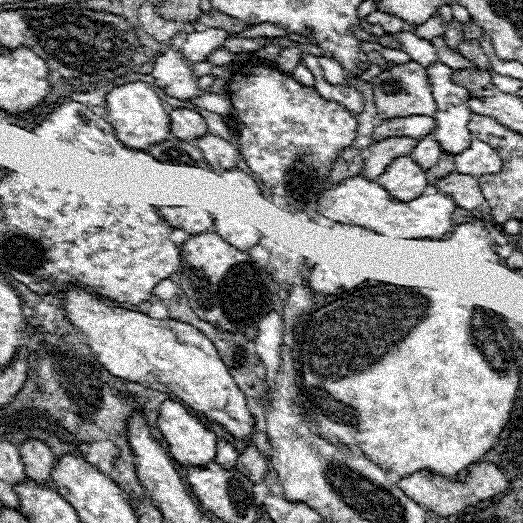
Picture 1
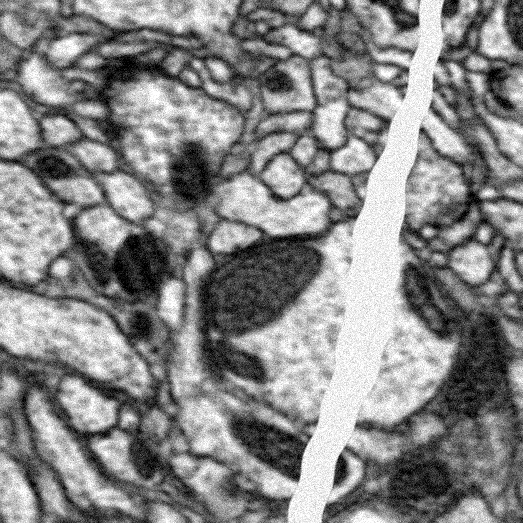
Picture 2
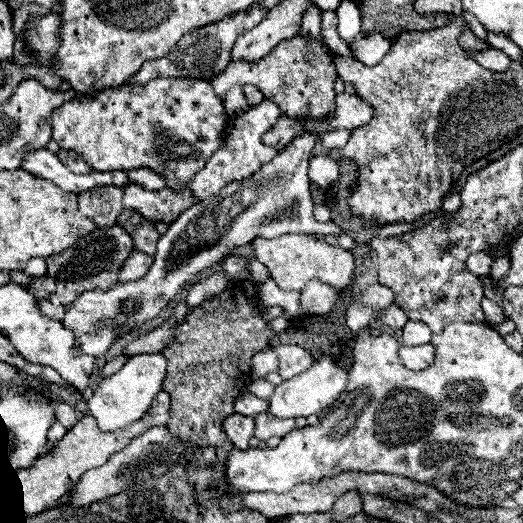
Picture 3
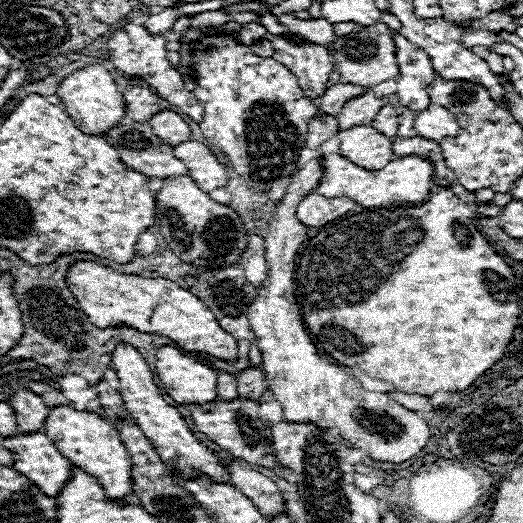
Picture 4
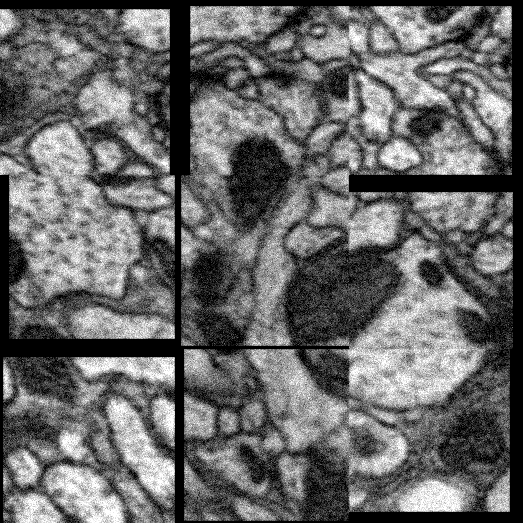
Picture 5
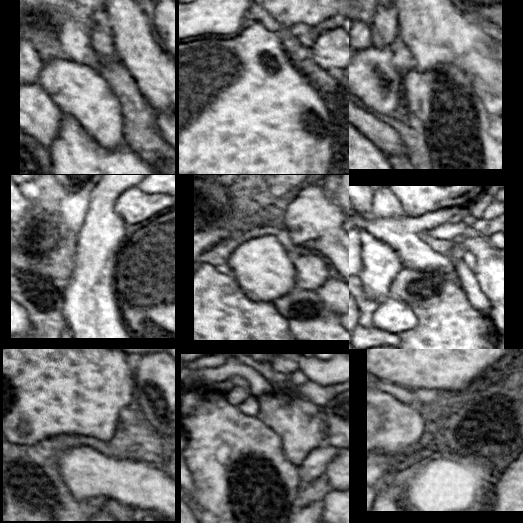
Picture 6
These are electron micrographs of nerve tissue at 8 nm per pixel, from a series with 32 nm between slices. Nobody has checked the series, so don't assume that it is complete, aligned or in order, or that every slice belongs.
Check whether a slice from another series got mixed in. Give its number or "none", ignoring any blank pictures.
3

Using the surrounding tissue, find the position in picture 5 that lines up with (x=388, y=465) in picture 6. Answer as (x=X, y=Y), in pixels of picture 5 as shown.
(x=376, y=487)

